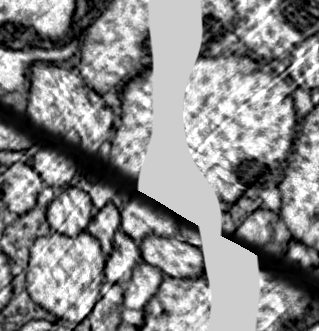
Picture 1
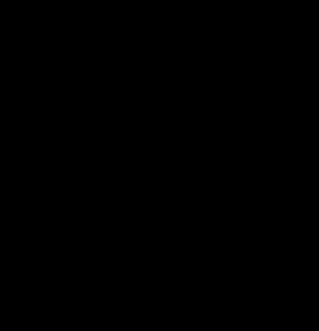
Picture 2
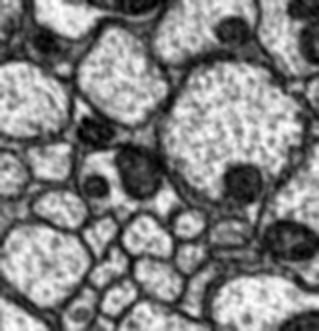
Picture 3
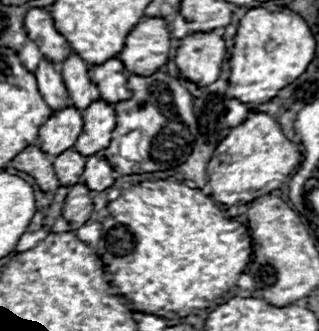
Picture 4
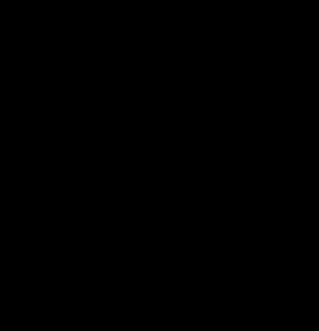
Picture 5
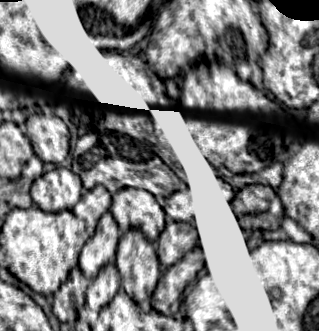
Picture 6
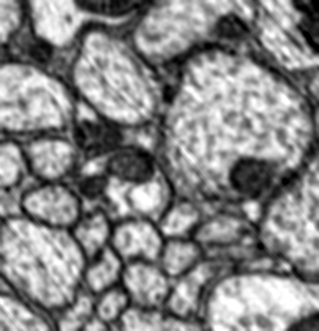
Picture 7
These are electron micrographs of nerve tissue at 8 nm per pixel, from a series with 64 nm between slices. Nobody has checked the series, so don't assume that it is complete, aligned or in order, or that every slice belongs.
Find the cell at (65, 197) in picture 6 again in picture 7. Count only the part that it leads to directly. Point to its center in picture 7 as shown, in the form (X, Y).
(54, 205)

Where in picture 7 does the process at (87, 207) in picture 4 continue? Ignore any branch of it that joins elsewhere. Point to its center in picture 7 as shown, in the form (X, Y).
(224, 229)

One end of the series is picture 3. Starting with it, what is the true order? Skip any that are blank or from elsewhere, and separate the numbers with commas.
3, 1, 6, 4, 7

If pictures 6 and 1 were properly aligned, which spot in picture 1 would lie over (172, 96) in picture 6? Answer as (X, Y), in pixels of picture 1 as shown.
(112, 106)

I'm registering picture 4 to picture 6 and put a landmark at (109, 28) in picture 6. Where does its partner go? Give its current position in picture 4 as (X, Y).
(318, 175)

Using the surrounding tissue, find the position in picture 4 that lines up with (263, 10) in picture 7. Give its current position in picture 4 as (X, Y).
(274, 311)

